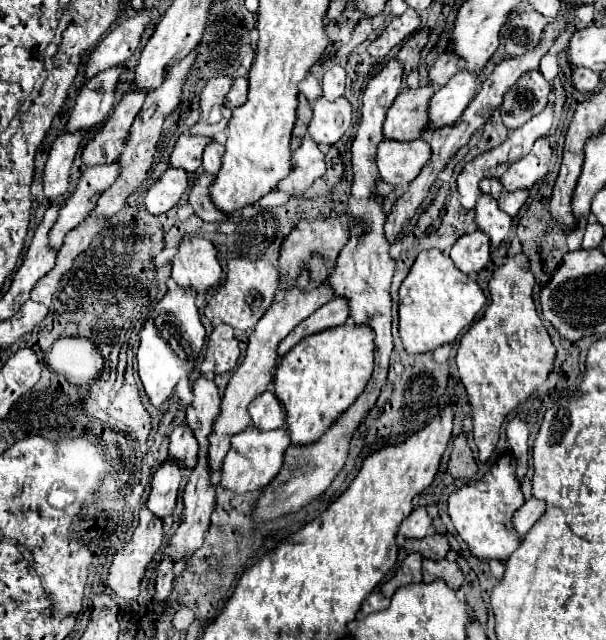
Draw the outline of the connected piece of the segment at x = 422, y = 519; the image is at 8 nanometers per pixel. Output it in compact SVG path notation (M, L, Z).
M419 506L403 520L399 532L405 534L407 538L423 538L427 534L427 530L431 528L431 524L433 524L433 520L427 514L427 508Z

